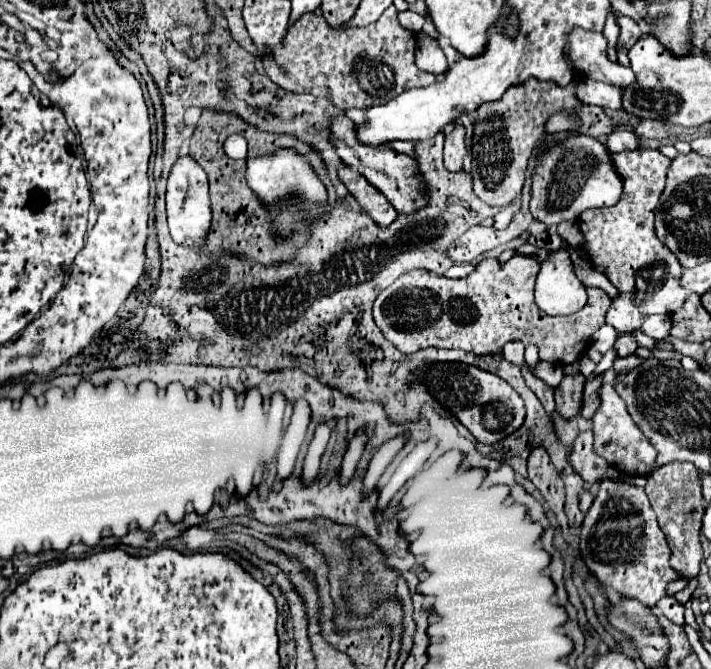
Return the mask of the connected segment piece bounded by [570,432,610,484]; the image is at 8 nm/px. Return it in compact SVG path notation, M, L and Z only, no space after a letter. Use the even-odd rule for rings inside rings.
M584 432L576 438L574 448L572 448L572 456L570 456L570 464L576 472L580 472L580 476L592 484L596 482L610 464L606 464L602 458L598 458L592 450L592 432Z

